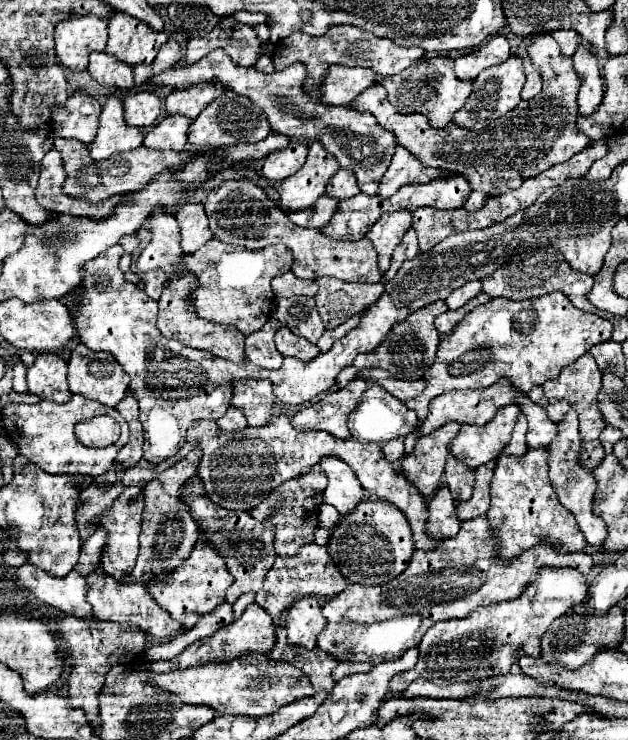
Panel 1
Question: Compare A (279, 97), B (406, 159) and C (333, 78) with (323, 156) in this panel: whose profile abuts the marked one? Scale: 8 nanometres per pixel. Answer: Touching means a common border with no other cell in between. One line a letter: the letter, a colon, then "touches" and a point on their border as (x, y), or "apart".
A: touches (328, 150)
B: apart
C: apart

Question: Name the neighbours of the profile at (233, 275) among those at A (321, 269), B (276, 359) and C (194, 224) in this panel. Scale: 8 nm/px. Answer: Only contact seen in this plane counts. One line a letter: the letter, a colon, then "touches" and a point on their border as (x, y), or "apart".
A: touches (254, 250)
B: touches (259, 329)
C: touches (199, 247)

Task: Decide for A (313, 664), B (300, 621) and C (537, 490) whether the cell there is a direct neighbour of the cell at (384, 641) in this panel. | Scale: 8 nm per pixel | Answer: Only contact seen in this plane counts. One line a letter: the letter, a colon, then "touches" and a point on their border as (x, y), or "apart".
A: touches (328, 653)
B: touches (325, 625)
C: touches (528, 548)

